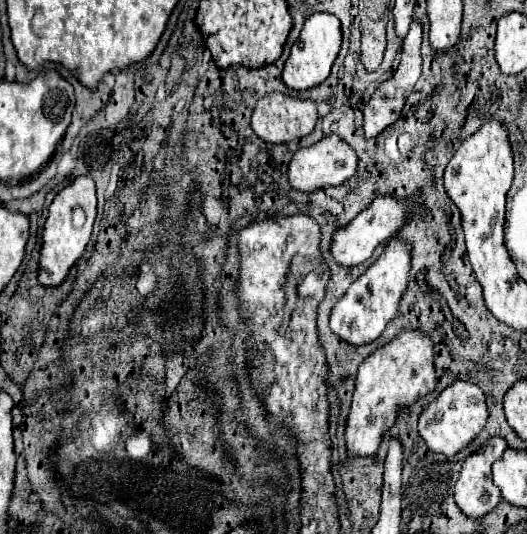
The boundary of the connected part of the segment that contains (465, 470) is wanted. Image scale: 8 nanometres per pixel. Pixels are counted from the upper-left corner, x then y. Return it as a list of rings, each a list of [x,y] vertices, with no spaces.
[[[492,436],[464,460],[454,486],[454,500],[468,518],[480,518],[500,502],[500,490],[494,486],[490,474],[492,462],[502,456],[506,446],[504,438]]]

